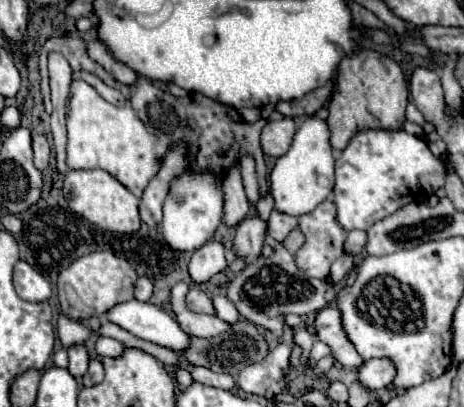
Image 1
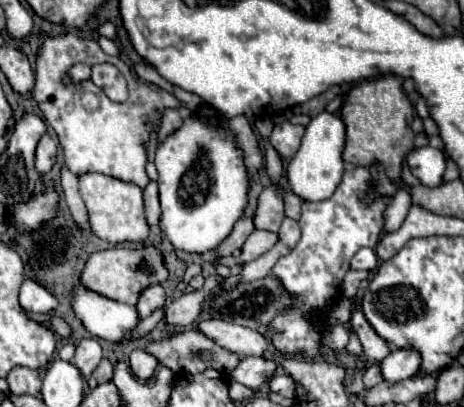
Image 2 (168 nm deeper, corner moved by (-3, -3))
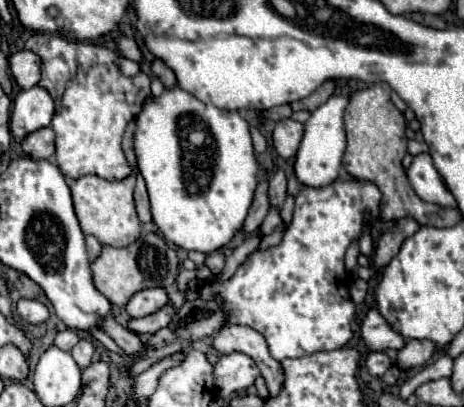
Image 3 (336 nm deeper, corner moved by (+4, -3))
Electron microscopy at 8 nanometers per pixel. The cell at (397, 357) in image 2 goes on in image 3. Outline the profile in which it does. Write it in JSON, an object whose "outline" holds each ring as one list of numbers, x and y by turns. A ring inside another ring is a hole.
{"outline":[[409,339,407,345,399,351,397,365,399,367,421,367,435,355,435,343,429,343,427,339]]}

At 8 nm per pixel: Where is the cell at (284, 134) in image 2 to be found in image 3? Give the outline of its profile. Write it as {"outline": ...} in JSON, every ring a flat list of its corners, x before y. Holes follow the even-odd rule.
{"outline":[[283,119,273,129,273,145,277,153,285,159,295,157,301,139,303,139,303,123,297,123,293,119]]}

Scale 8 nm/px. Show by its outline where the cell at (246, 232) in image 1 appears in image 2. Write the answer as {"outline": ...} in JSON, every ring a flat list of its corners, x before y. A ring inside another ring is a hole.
{"outline":[[268,185,258,197,254,227,264,231,278,231,282,221,284,221,284,201,280,193,272,185]]}

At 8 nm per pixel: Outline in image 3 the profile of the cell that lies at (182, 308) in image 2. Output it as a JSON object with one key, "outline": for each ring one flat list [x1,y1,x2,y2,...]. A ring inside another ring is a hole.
{"outline":[[165,305,163,309,159,309,157,313,151,313,147,317,139,317,139,319,129,319,127,321,127,329,131,329,133,333,155,333,163,327,169,325,169,321,173,319,175,309,171,305]]}

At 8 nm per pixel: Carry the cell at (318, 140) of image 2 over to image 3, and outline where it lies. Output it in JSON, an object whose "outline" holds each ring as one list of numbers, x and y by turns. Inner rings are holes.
{"outline":[[333,95,321,107,317,107,309,121,305,123,305,135,295,155,295,175,307,187,325,187,337,179,343,151,345,151,345,129,343,129,343,111,347,107,347,95]]}

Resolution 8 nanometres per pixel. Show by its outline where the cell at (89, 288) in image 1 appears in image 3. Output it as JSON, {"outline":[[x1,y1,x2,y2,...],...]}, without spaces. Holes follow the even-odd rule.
{"outline":[[145,233,141,235,133,247,103,247,101,257,91,263,93,269,93,281,95,287,113,303,119,307,125,307,127,301,141,289,151,287,169,287,177,279,177,267,179,259,175,249,167,247,165,239,157,233]]}

